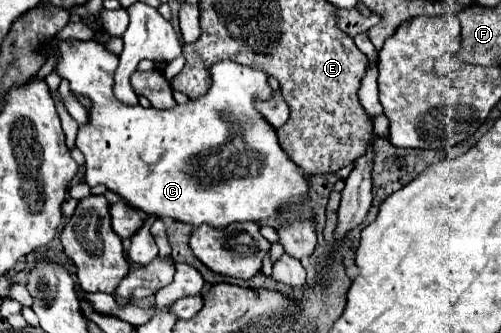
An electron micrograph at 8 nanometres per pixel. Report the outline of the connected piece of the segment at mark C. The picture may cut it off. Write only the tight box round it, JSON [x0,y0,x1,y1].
[57,39,309,229]

